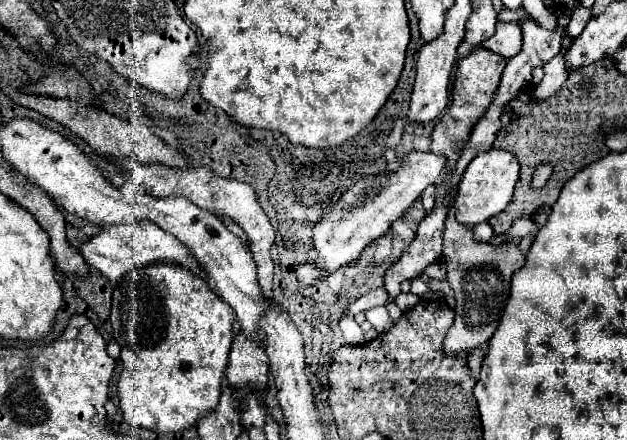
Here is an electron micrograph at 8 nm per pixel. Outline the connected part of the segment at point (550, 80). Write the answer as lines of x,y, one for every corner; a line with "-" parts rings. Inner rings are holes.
571,38
565,40
565,42
563,42
563,50
561,50
551,62
547,62
547,64
543,66
545,78
543,78
537,86
533,86
533,94
531,94
531,100
533,100
533,102
535,102
535,100
537,100
537,102
547,100
547,98
567,80
565,66
563,66
563,52
569,48
569,44
571,44

